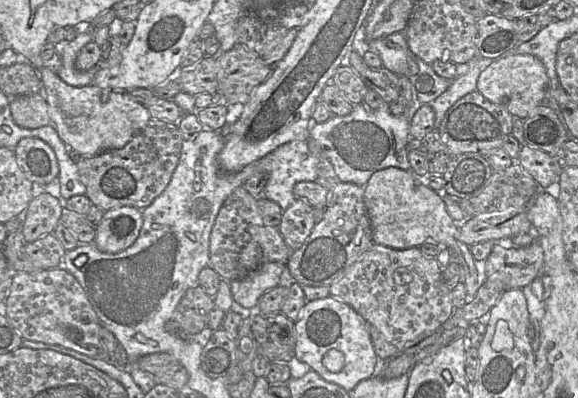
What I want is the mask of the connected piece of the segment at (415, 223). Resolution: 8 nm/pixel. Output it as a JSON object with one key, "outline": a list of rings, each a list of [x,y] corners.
{"outline":[[[389,167],[375,172],[364,186],[364,202],[373,230],[375,244],[392,249],[419,248],[425,243],[443,246],[464,270],[465,288],[468,266],[460,252],[458,225],[449,216],[446,205],[429,187],[422,184],[411,172]]]}

